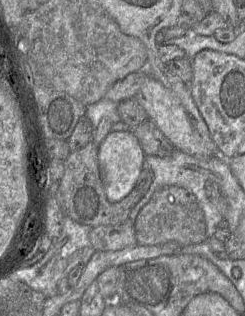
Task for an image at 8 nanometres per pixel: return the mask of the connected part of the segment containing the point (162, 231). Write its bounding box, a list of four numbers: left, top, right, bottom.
[134,186,208,246]

